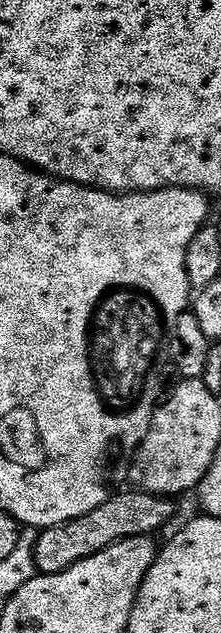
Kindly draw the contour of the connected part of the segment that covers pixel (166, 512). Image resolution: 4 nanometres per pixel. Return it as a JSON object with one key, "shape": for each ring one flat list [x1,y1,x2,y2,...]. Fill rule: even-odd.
{"shape":[[131,490,121,496,109,495,108,501,77,520,45,528,36,538,36,571,49,576,65,572,72,564,82,562,103,548,117,544,119,540,135,536,152,536,172,516,171,499,151,496,149,492]]}

